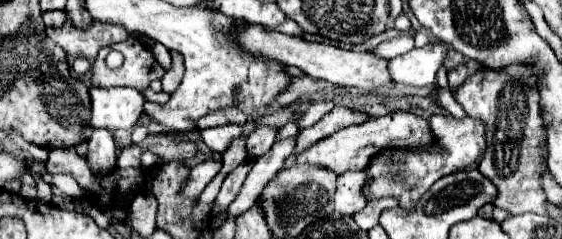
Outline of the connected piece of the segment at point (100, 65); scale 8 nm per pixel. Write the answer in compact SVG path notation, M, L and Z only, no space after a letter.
M127 38L121 44L115 44L113 50L121 52L125 62L117 70L109 70L105 66L105 56L109 54L111 48L99 50L93 66L91 66L91 76L89 84L91 86L131 86L137 88L139 92L145 92L153 80L161 80L165 70L163 66L155 60L153 52L137 38Z

